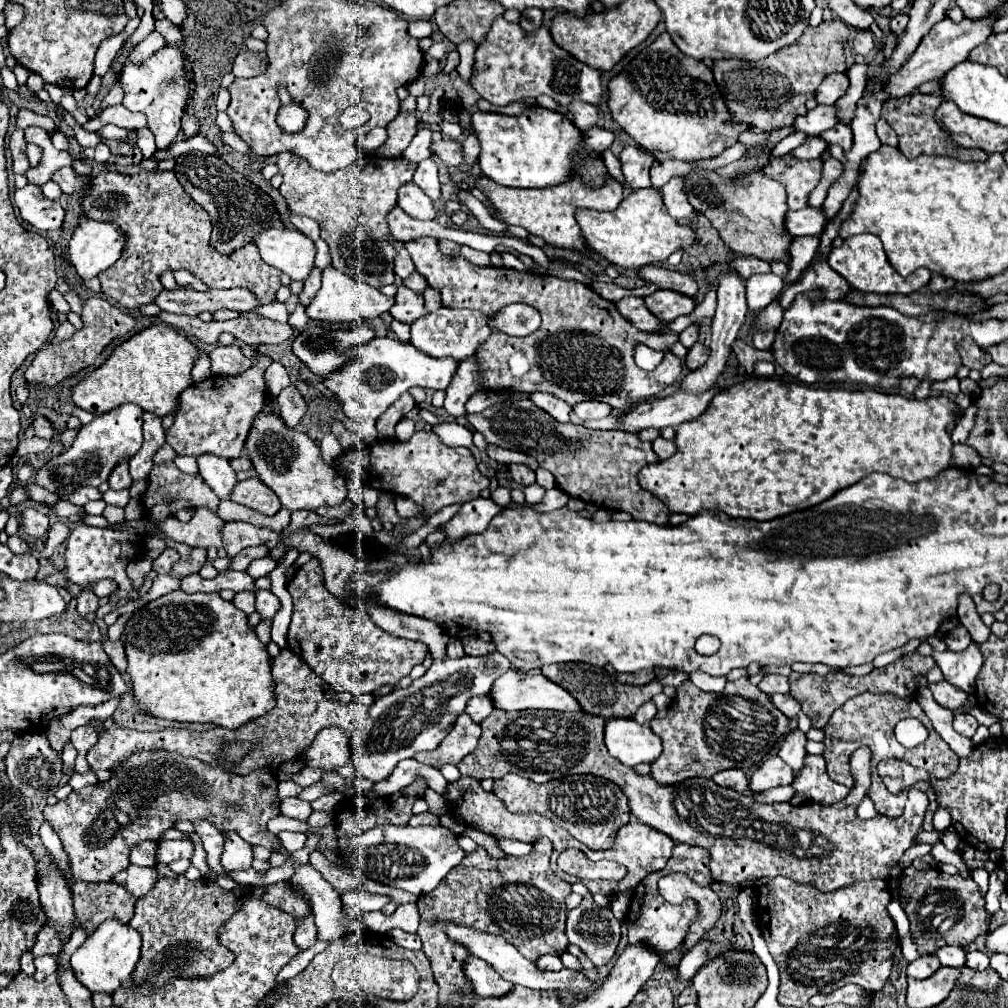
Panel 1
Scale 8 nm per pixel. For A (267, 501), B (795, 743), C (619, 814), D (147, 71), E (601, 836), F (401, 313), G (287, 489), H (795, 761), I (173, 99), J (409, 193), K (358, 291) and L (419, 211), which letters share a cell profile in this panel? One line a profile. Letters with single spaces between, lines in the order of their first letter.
A
B H
C E
D I
F
G
J L
K

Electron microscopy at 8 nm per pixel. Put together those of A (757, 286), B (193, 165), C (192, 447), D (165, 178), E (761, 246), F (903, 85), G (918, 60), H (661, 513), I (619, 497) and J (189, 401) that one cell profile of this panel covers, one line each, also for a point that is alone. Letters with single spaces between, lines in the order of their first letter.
A
B
C J
D
E
F G
H I

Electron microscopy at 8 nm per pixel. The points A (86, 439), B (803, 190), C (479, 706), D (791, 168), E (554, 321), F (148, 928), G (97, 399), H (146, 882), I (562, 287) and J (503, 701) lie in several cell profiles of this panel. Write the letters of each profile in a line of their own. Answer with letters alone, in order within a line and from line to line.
A
B D
C
E I
F
G
H
J

